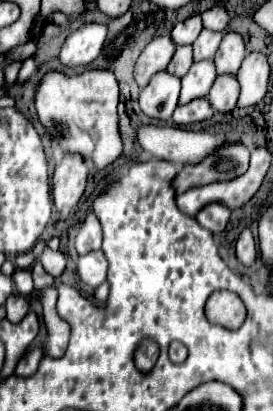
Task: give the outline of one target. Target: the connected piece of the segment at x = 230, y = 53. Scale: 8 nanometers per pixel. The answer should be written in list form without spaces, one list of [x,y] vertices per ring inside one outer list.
[[[224,34],[222,44],[214,56],[216,72],[218,74],[236,74],[242,60],[244,60],[246,48],[240,34]]]

